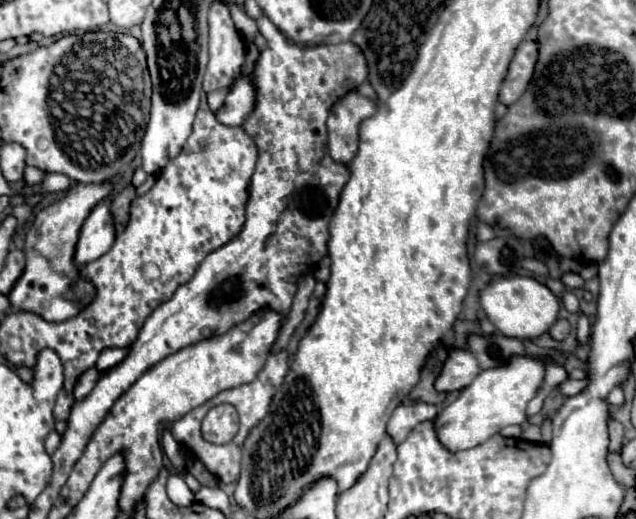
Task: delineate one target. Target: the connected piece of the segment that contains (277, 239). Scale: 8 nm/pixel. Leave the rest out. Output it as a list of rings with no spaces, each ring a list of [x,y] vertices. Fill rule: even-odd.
[[[261,16],[255,20],[259,32],[265,36],[267,44],[259,52],[259,58],[255,62],[255,68],[251,72],[251,78],[255,78],[255,110],[247,116],[247,122],[243,122],[243,130],[255,140],[259,150],[257,160],[257,172],[251,178],[249,186],[249,202],[247,202],[247,220],[241,228],[241,232],[223,244],[221,248],[213,250],[203,258],[197,272],[189,282],[179,286],[171,300],[159,304],[149,316],[143,328],[139,330],[137,340],[129,348],[127,358],[111,368],[109,372],[103,372],[95,388],[87,398],[81,402],[75,402],[71,416],[67,420],[67,432],[63,434],[61,446],[55,450],[53,458],[53,476],[51,476],[51,492],[57,494],[61,486],[67,482],[69,472],[73,464],[83,454],[91,434],[95,428],[103,422],[111,406],[119,396],[123,396],[137,380],[143,376],[151,366],[167,358],[169,354],[191,346],[203,338],[223,334],[231,326],[247,320],[251,314],[255,314],[263,306],[271,306],[277,312],[287,314],[297,290],[297,278],[312,274],[318,262],[327,255],[327,242],[329,242],[329,220],[339,204],[341,188],[349,180],[349,170],[343,164],[337,164],[331,160],[327,152],[327,116],[331,106],[345,96],[347,92],[353,92],[361,82],[367,80],[367,60],[359,46],[353,42],[341,42],[341,44],[319,44],[319,46],[299,46],[285,42],[283,34],[271,24],[267,16]]]

